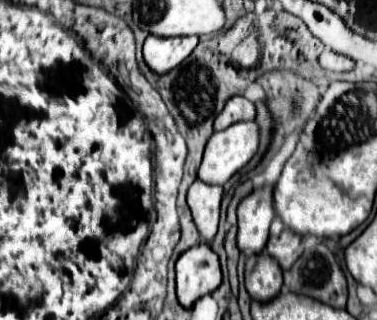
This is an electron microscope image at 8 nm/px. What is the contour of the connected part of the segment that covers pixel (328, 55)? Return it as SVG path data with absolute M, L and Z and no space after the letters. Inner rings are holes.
M329 50L329 52L323 52L321 58L319 58L319 62L321 62L323 68L339 70L339 72L343 72L343 70L353 70L353 68L355 68L355 60L343 56L343 54L335 54L335 52L331 52L331 50Z

